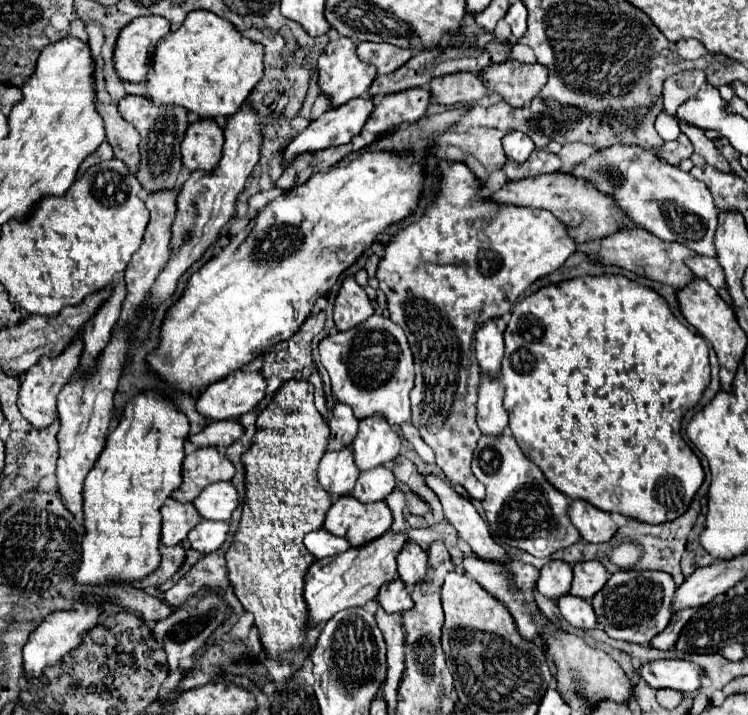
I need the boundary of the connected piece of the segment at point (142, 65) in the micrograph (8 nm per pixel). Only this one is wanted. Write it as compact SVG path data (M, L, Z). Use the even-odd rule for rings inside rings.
M139 17L125 25L119 33L119 41L113 53L113 65L117 75L129 83L143 83L151 67L151 55L161 37L169 33L169 21L165 17Z

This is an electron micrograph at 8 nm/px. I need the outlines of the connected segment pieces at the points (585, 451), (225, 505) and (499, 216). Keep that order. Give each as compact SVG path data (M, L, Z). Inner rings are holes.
M587 275L557 285L547 285L515 305L515 309L511 311L509 325L505 329L505 357L501 369L501 383L505 385L505 409L509 413L509 427L515 441L519 443L521 451L543 471L545 479L555 489L559 489L571 499L583 499L593 507L599 507L601 511L621 513L643 523L659 525L675 521L689 509L691 499L699 491L705 477L699 457L681 437L681 419L683 413L695 407L701 399L711 379L709 371L711 369L707 341L689 327L685 327L679 319L675 319L663 297L659 297L653 289L629 281L623 275Z
M231 481L213 483L211 487L205 487L205 491L193 501L193 505L201 519L229 521L231 513L239 505L239 493Z
M441 161L441 169L443 169L443 179L441 179L441 191L439 191L439 197L437 201L433 201L425 215L409 225L407 229L401 229L395 239L387 245L385 249L385 257L381 259L379 263L379 269L377 269L377 281L379 281L379 287L381 291L385 293L387 297L387 309L391 313L391 321L393 323L399 323L409 339L409 347L413 351L413 359L415 359L415 387L411 389L411 411L413 411L413 425L419 429L421 433L421 439L435 451L435 463L441 467L441 471L445 473L445 477L451 481L451 483L461 483L473 499L481 499L485 495L485 487L475 479L473 471L471 471L471 459L473 459L473 451L477 447L477 441L481 437L481 431L477 427L477 413L475 413L475 403L477 403L477 389L479 389L479 379L481 379L481 373L479 373L479 365L475 363L475 351L473 351L473 343L475 343L475 331L487 321L487 319L495 319L495 317L503 317L505 313L511 311L513 303L517 301L517 297L531 285L535 283L537 279L557 271L569 255L575 253L575 241L569 237L567 229L565 229L565 223L561 223L553 213L549 211L543 211L543 209L527 209L527 207L513 207L513 205L495 205L487 199L475 199L477 191L479 191L479 179L471 173L471 169L465 165L465 163L445 163Z

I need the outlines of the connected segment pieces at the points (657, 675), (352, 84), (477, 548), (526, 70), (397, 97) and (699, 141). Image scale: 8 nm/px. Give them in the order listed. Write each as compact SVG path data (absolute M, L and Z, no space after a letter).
M683 659L651 661L637 669L637 673L655 689L677 689L683 693L697 691L701 687L703 669Z
M339 37L335 41L329 41L325 51L321 53L319 57L319 87L321 87L321 93L327 93L331 97L331 103L333 107L339 107L355 97L361 97L365 95L365 91L369 89L369 85L373 83L377 71L375 67L371 67L369 63L363 63L357 55L357 43L347 39L347 37Z
M435 473L425 475L427 487L439 497L445 513L445 521L451 523L457 531L457 535L471 545L477 557L491 559L491 561L509 561L509 555L503 547L499 547L493 537L489 535L485 519L477 513L473 503L465 497L461 497L449 483L445 483Z
M515 59L487 65L477 75L489 91L499 93L511 107L527 107L547 83L547 69L543 65L523 65Z
M421 87L385 95L369 115L365 129L369 133L383 135L391 129L391 125L397 127L401 123L415 123L425 115L429 99L431 99L429 91Z
M679 121L679 127L691 139L693 151L699 153L709 165L713 165L719 171L731 171L727 159L717 151L717 147L713 145L713 141L709 141L699 127L691 127L691 123L681 123L681 121Z

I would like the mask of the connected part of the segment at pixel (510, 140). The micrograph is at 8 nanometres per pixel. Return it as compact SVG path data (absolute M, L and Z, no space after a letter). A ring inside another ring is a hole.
M509 131L505 137L503 137L503 149L505 149L505 155L515 161L515 163L523 163L529 159L529 155L535 151L535 145L531 141L531 137L527 137L525 133L519 133L519 131Z

